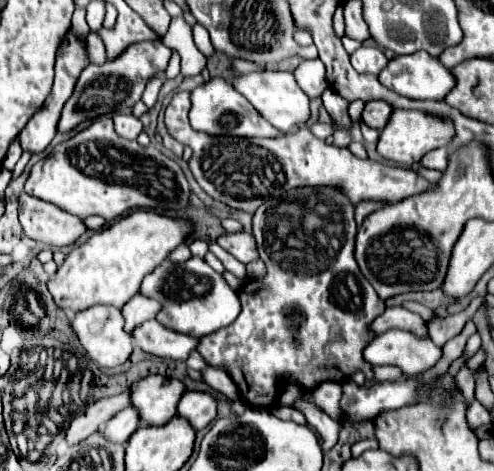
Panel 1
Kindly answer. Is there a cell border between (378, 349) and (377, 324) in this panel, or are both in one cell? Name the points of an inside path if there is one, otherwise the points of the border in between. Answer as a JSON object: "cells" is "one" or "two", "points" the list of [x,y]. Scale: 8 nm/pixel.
{"cells":"two","points":[[377,337],[393,328],[410,330],[421,337],[428,335]]}

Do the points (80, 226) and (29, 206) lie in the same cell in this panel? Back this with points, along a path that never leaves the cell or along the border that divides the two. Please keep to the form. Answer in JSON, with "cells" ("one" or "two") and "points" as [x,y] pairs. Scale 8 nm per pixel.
{"cells":"one","points":[[30,205]]}

